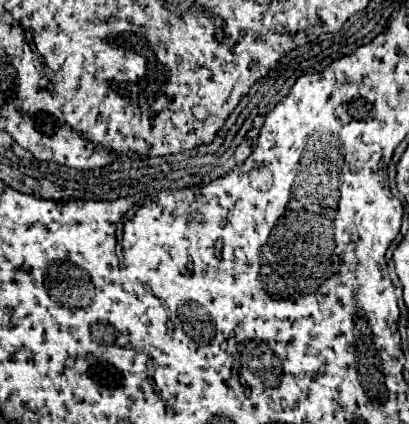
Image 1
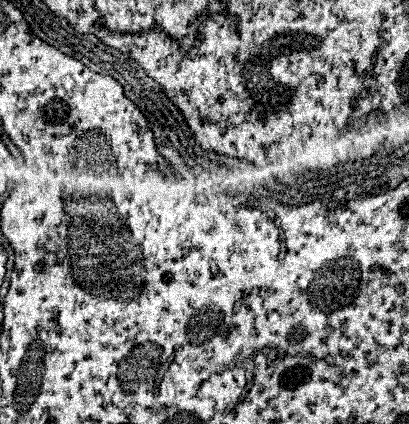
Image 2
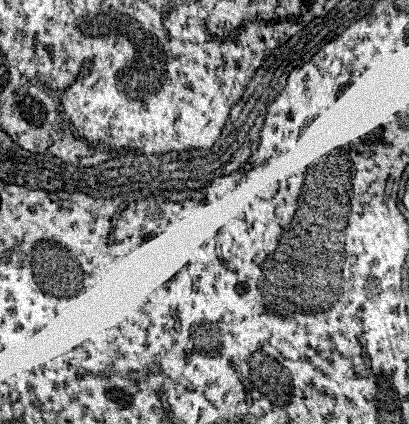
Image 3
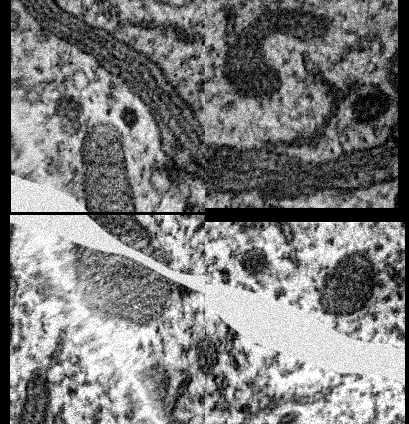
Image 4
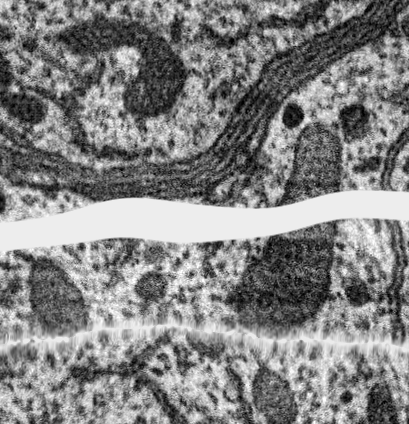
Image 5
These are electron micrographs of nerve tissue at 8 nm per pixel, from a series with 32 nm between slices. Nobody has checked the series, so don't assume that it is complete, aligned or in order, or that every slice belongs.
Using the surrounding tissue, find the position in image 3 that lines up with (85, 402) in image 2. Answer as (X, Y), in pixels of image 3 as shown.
(327, 420)

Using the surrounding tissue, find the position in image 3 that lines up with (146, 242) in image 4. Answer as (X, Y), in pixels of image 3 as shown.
(282, 248)

